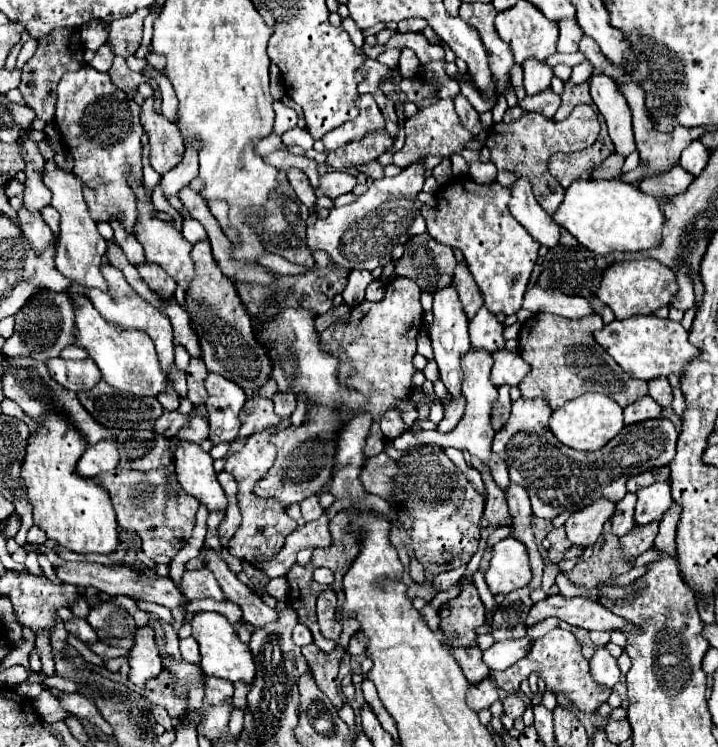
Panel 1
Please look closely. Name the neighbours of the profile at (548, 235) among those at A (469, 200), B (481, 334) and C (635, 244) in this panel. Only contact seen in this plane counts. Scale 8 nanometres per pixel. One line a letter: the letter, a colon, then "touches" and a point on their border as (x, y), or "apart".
A: touches (518, 220)
B: apart
C: touches (555, 222)

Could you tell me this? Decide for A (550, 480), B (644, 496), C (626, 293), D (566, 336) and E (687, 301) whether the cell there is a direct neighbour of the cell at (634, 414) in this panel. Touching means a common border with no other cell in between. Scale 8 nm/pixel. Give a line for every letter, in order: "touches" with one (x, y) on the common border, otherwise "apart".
A: touches (642, 421)
B: apart
C: apart
D: touches (635, 400)
E: apart

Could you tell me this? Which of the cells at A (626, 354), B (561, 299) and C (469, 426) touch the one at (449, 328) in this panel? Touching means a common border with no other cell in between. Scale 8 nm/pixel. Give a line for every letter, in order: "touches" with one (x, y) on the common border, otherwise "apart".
A: apart
B: apart
C: touches (462, 369)

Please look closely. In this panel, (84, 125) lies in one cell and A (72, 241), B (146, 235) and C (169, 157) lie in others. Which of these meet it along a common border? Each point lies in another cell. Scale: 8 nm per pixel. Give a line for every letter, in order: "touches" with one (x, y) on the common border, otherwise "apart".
A: touches (83, 195)
B: touches (133, 193)
C: touches (140, 119)

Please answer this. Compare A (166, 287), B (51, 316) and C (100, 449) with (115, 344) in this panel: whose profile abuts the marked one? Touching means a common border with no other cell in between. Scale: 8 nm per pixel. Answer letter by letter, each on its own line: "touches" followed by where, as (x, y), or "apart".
A: apart
B: touches (73, 322)
C: apart

